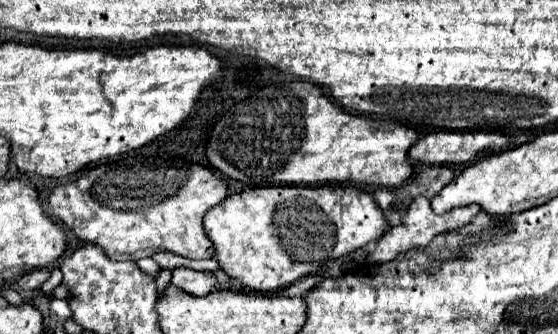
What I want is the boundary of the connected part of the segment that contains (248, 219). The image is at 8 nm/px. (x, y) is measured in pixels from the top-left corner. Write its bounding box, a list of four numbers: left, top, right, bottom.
[204,186,390,292]

